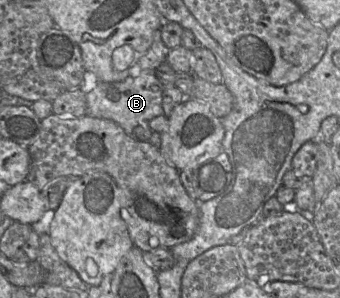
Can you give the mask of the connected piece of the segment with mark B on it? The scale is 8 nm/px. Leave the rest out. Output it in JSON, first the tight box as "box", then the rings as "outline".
{"box":[85,30,169,134],"outline":[[[160,30],[155,31],[152,43],[135,66],[135,74],[117,82],[98,81],[92,90],[85,89],[87,114],[91,117],[109,119],[117,123],[126,134],[133,134],[139,124],[148,124],[154,117],[163,115],[162,98],[164,86],[156,77],[156,69],[166,61],[169,49],[161,40]]]}

